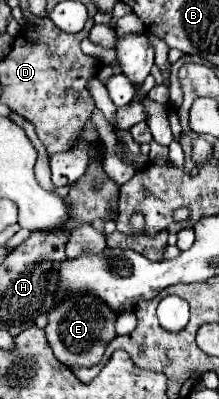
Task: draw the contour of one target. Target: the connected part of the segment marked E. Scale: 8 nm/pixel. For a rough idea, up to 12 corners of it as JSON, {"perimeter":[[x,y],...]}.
{"perimeter":[[92,296],[50,310],[46,338],[64,366],[90,368],[116,336]]}

